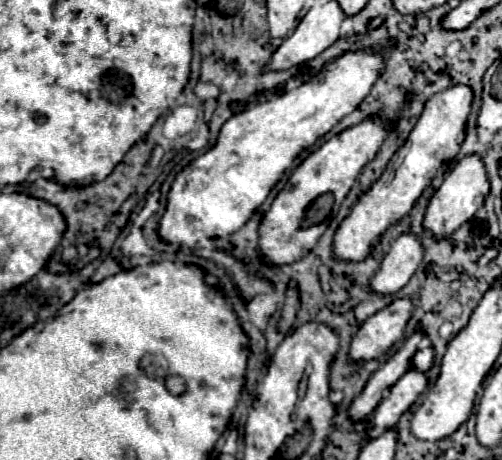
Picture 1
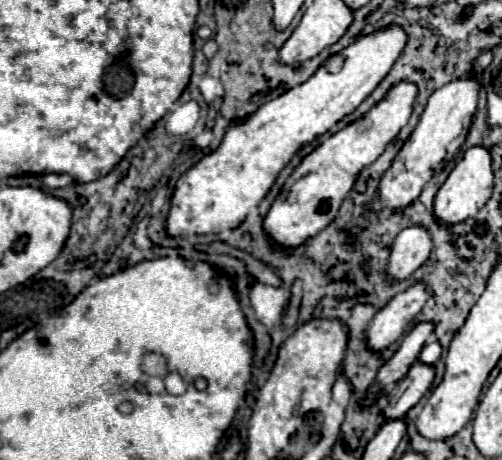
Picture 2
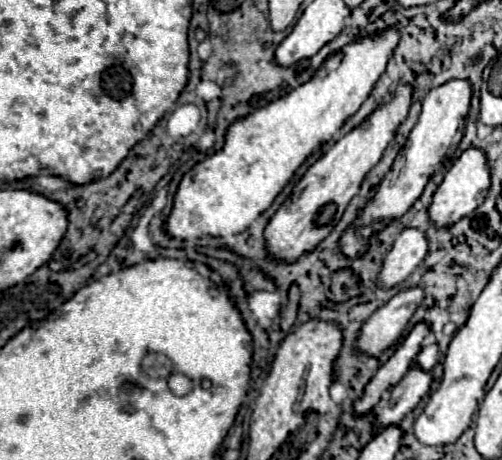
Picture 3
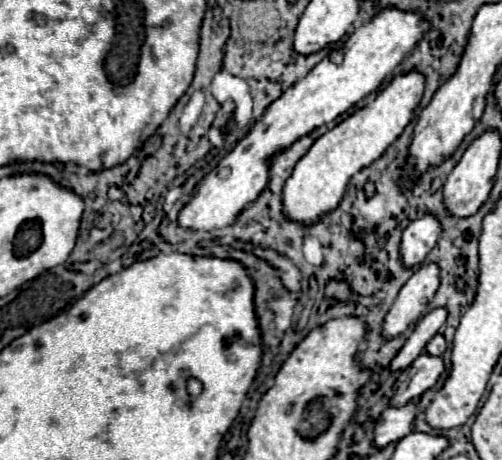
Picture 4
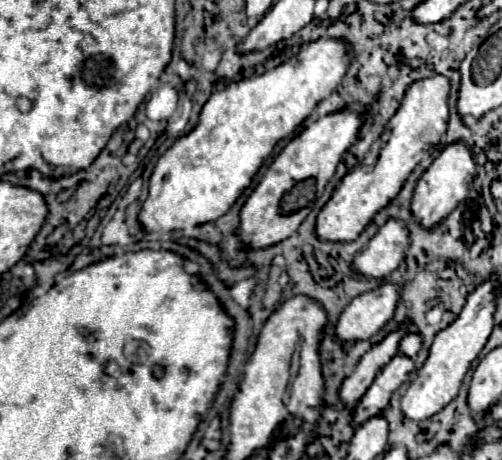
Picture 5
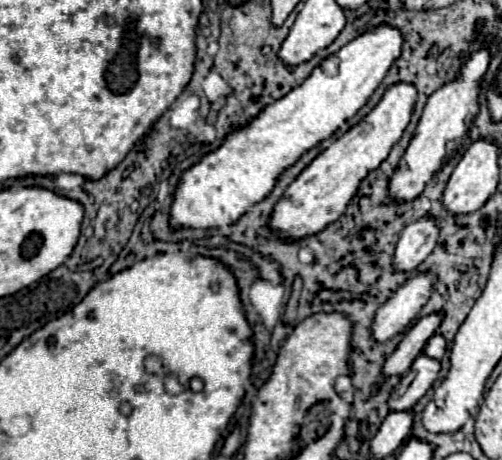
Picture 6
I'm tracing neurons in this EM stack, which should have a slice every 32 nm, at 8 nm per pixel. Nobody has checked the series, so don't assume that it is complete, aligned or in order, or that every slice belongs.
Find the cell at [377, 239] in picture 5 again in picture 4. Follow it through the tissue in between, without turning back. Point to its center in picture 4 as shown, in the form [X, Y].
[422, 236]

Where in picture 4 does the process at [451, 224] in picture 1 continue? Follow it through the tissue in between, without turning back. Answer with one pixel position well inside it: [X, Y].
[471, 183]

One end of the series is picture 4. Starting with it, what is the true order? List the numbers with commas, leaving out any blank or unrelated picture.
4, 6, 2, 3, 1, 5

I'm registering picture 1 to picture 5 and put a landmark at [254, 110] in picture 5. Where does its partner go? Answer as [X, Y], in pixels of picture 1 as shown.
[273, 128]

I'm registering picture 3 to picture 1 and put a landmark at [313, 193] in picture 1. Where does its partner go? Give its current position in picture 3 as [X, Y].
[318, 201]

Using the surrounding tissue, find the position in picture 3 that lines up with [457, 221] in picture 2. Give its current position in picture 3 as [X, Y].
[457, 217]

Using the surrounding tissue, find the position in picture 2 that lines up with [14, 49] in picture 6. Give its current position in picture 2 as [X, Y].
[15, 49]

